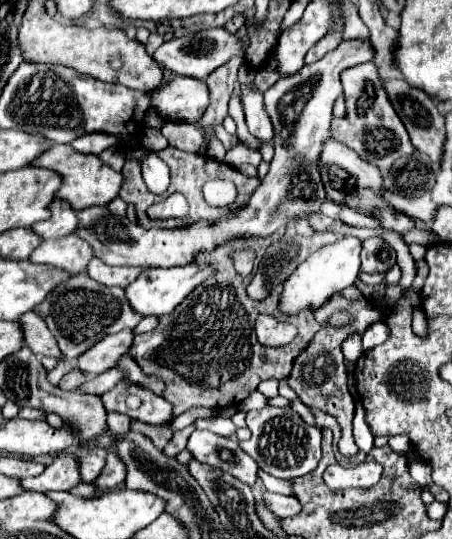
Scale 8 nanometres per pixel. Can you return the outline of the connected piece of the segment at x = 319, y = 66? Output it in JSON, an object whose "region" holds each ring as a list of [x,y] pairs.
{"region":[[[341,41],[335,51],[327,53],[317,63],[305,65],[297,73],[281,77],[269,91],[265,91],[265,107],[273,117],[273,125],[283,129],[277,131],[277,135],[291,137],[293,133],[293,143],[283,141],[283,147],[277,147],[277,161],[271,161],[269,173],[239,211],[217,221],[195,221],[175,229],[143,229],[127,217],[111,213],[107,207],[87,207],[79,211],[77,235],[89,241],[95,257],[107,261],[107,265],[133,265],[143,269],[175,267],[195,261],[199,253],[211,253],[213,249],[237,243],[239,239],[267,239],[281,225],[293,219],[309,219],[309,215],[321,213],[321,203],[327,201],[327,193],[319,173],[319,155],[325,141],[331,137],[333,103],[343,93],[339,75],[341,71],[371,59],[373,53],[369,41]]]}

